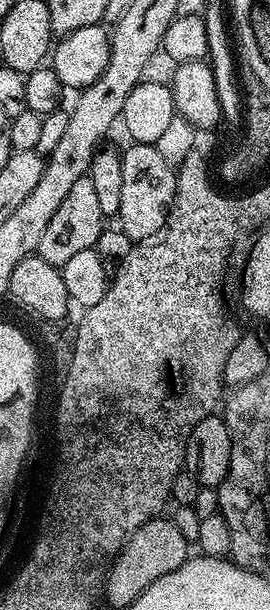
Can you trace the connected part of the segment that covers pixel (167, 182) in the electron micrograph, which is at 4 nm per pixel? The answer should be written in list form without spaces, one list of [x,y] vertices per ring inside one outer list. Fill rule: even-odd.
[[[128,143],[127,149],[121,152],[121,206],[117,217],[118,227],[132,242],[149,238],[149,234],[157,234],[161,226],[165,226],[171,203],[175,197],[176,169],[163,159],[154,144]]]

